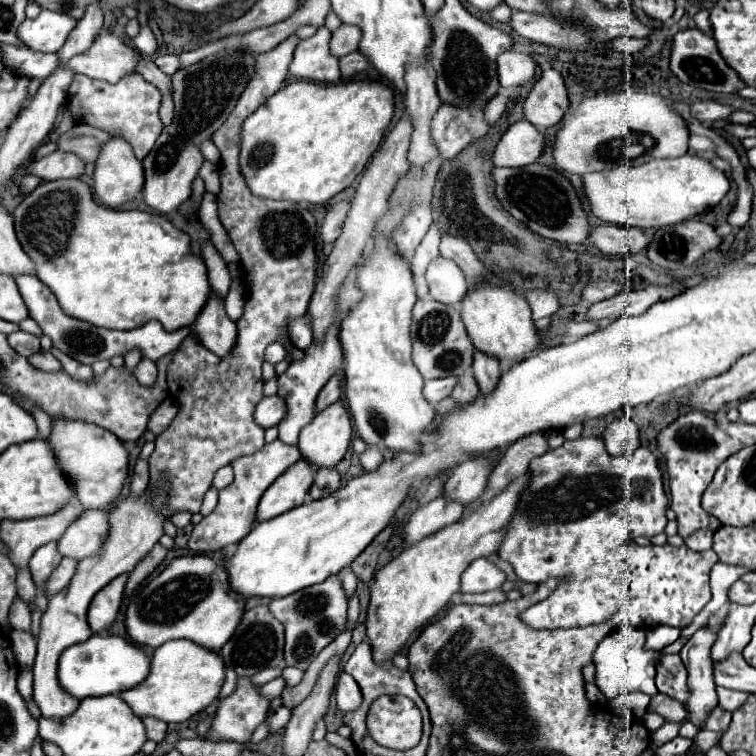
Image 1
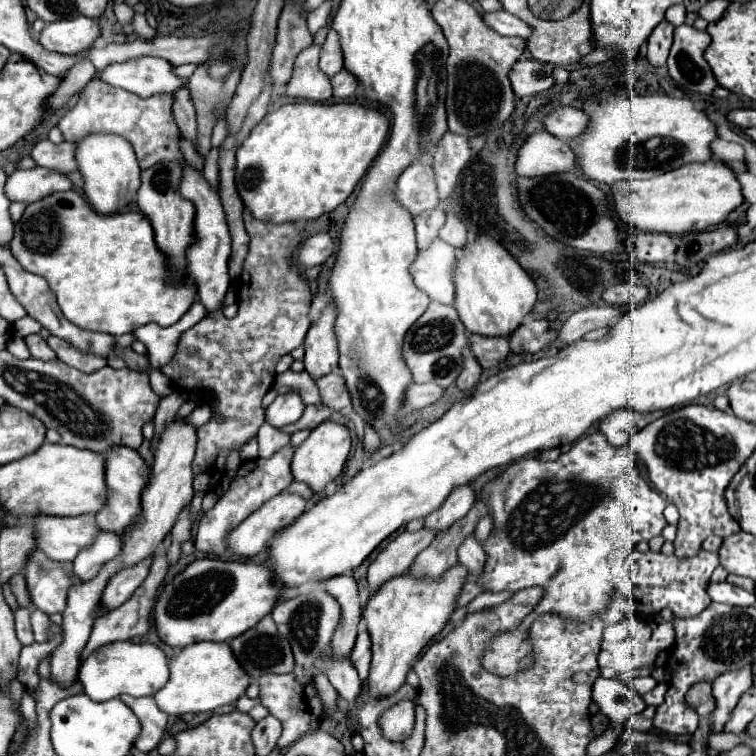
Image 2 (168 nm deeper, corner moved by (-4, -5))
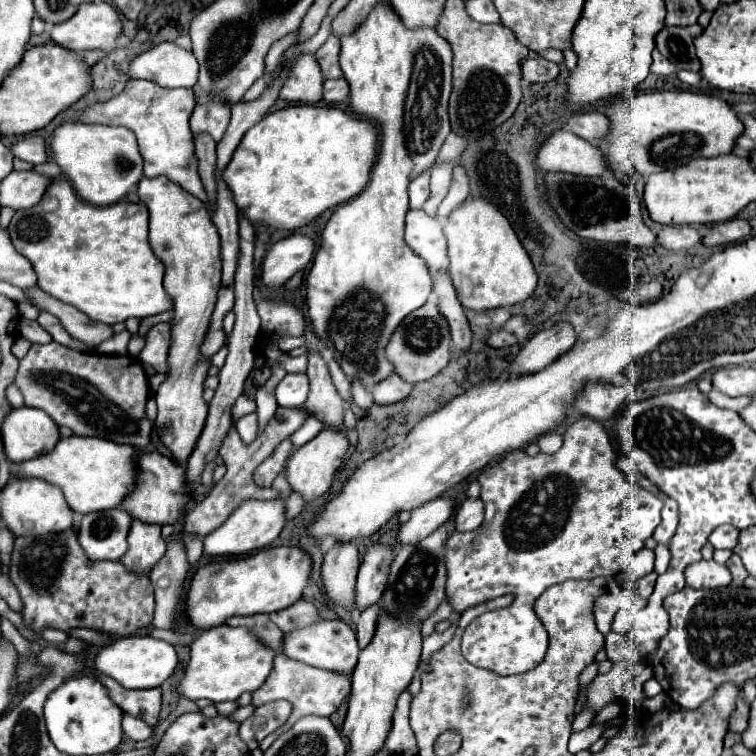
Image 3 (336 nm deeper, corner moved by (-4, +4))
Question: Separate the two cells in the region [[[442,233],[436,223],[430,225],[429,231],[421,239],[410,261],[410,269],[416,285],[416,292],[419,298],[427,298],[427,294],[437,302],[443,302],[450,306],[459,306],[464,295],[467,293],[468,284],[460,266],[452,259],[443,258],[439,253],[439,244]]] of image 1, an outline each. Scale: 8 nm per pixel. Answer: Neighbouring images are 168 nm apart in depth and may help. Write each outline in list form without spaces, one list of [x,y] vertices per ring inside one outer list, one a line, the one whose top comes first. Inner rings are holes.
[[[432,223],[429,231],[421,239],[421,243],[409,260],[419,298],[427,298],[427,294],[429,294],[424,274],[430,262],[440,256],[439,244],[442,235],[436,223]]]
[[[437,256],[427,266],[424,275],[429,296],[433,300],[450,306],[455,306],[455,304],[459,306],[459,302],[467,293],[468,284],[456,262]]]

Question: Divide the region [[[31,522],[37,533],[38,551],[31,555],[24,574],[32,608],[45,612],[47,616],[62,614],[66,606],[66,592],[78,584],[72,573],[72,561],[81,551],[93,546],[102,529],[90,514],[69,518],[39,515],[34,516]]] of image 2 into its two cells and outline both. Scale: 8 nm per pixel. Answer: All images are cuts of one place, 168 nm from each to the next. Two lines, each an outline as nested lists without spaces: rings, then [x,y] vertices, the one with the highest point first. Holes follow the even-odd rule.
[[[90,514],[69,518],[39,515],[34,516],[31,522],[37,533],[38,550],[44,551],[54,562],[74,561],[81,551],[89,550],[93,546],[97,535],[102,531]]]
[[[35,551],[24,569],[27,588],[31,594],[33,609],[43,611],[47,616],[62,614],[66,606],[66,592],[78,584],[72,573],[72,562],[54,562],[44,551]]]

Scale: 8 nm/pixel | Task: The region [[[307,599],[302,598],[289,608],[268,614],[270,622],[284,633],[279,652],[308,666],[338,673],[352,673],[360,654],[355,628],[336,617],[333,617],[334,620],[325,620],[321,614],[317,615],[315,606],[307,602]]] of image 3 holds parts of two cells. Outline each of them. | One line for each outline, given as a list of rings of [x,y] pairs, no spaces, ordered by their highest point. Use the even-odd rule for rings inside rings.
[[[307,597],[302,598],[289,606],[279,611],[270,612],[269,619],[274,625],[278,626],[283,633],[288,633],[292,630],[305,628],[314,622],[318,622],[322,618],[321,614],[317,615],[317,610],[311,602],[307,602]]]
[[[322,617],[310,626],[284,633],[279,652],[308,666],[338,673],[352,673],[360,654],[355,628],[347,625],[342,619],[333,619],[325,620],[325,617]]]

